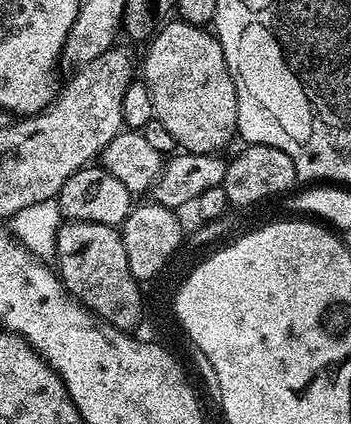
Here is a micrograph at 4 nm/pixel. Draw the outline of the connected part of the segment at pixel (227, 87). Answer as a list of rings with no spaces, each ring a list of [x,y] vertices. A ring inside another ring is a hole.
[[[174,18],[171,24],[163,23],[161,27],[153,33],[154,41],[150,44],[150,49],[146,52],[146,65],[141,65],[140,72],[144,77],[146,89],[152,94],[152,106],[154,107],[154,119],[164,122],[164,126],[172,134],[175,145],[179,149],[185,150],[187,153],[192,152],[209,152],[211,154],[221,153],[222,147],[229,142],[230,139],[235,139],[238,130],[238,99],[236,98],[236,86],[232,82],[232,74],[228,70],[228,62],[224,62],[224,50],[220,46],[217,36],[213,31],[207,30],[205,27],[197,24],[189,24],[187,20]]]

